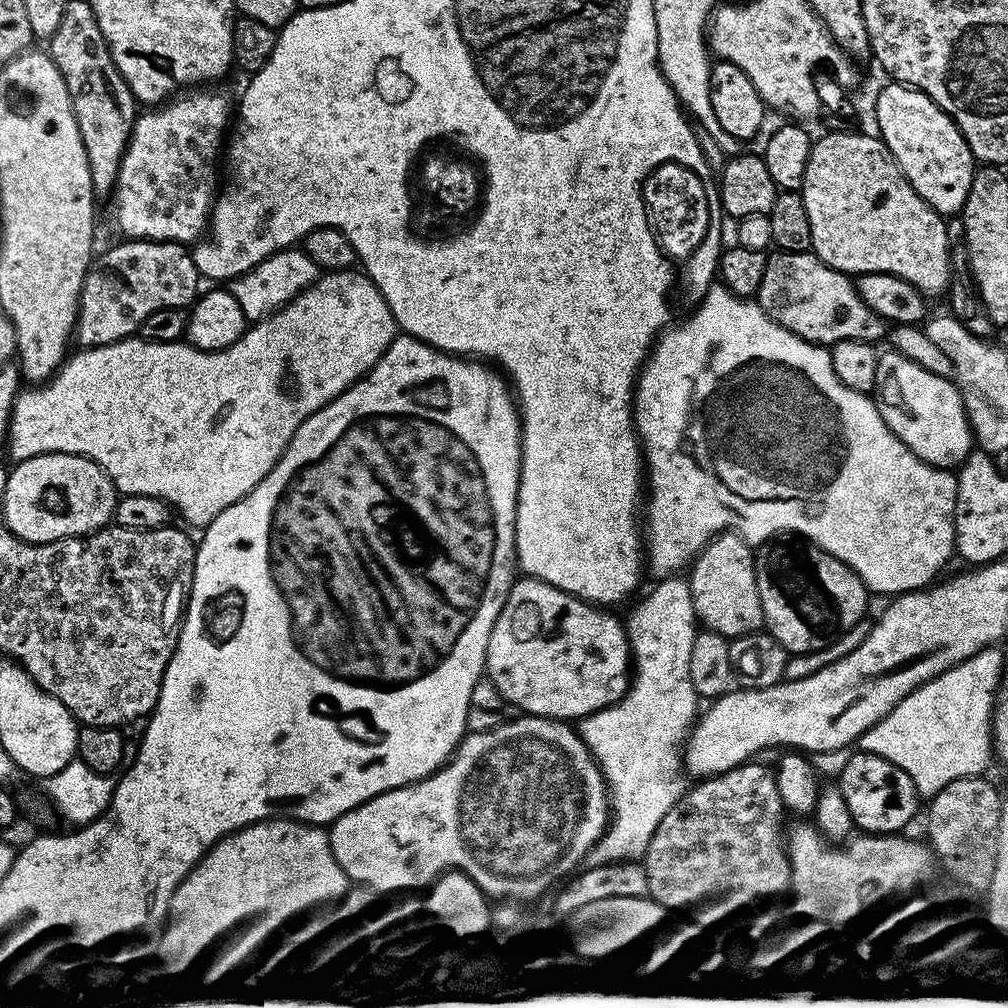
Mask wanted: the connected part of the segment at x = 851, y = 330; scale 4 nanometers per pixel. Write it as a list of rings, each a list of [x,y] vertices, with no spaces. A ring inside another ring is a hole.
[[[781,252],[769,255],[766,274],[762,274],[762,286],[758,293],[758,303],[771,320],[786,330],[798,334],[811,344],[831,346],[843,340],[879,341],[879,336],[886,332],[886,322],[874,310],[862,302],[855,283],[845,273],[837,272],[828,264],[818,259],[815,252]]]

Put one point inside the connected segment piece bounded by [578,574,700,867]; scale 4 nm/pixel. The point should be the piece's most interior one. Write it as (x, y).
(638, 742)

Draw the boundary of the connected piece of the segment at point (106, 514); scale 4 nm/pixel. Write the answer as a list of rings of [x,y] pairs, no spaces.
[[[43,452],[34,458],[26,458],[11,465],[6,490],[2,494],[2,519],[19,540],[28,544],[45,544],[67,536],[88,536],[100,528],[109,527],[116,514],[117,499],[116,485],[93,460],[74,454]]]

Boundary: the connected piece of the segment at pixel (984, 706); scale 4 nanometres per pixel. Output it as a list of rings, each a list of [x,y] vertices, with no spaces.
[[[999,647],[984,648],[974,654],[969,660],[963,660],[958,667],[946,670],[942,675],[927,680],[918,686],[886,718],[882,718],[870,730],[860,735],[859,751],[878,754],[894,766],[906,770],[910,774],[910,782],[914,782],[916,792],[922,798],[937,796],[950,782],[967,776],[978,776],[987,773],[988,763],[993,763],[994,749],[992,746],[992,710],[996,705],[996,691],[1000,689],[1000,661]]]

